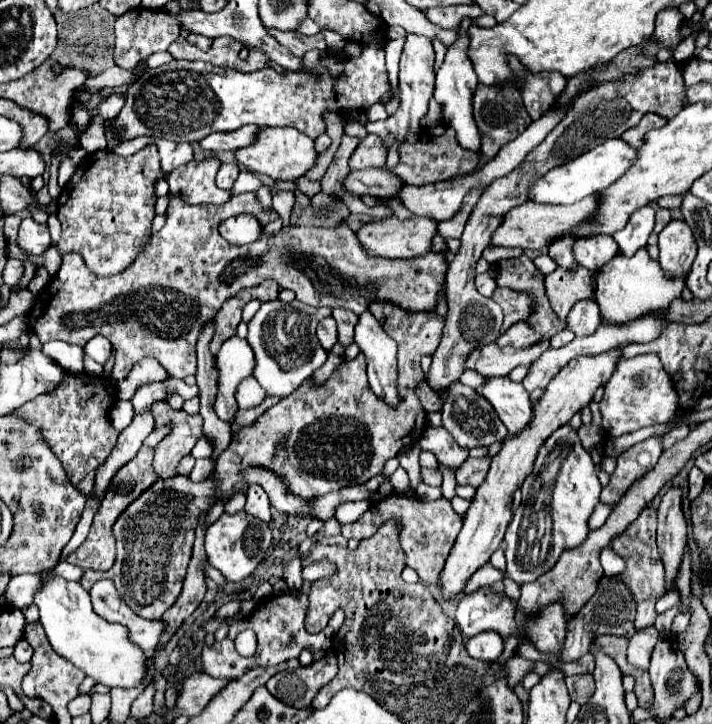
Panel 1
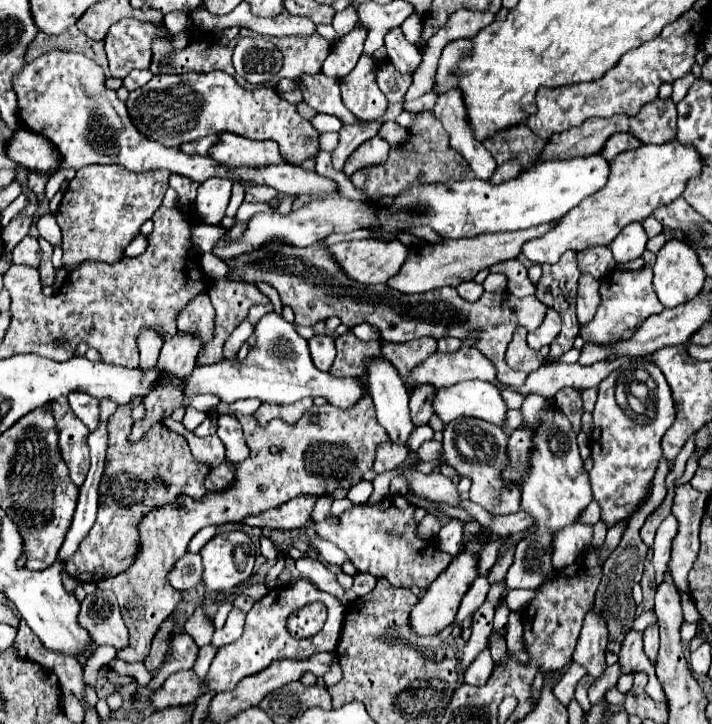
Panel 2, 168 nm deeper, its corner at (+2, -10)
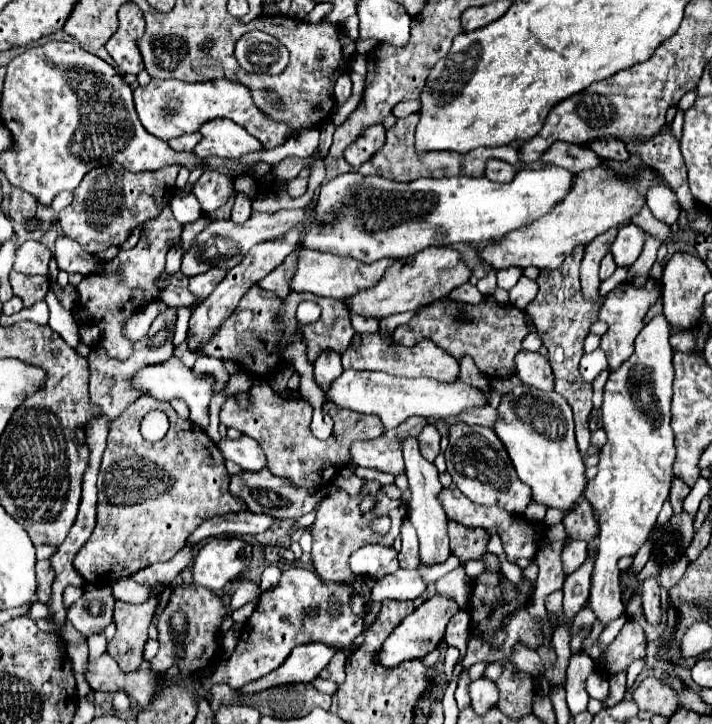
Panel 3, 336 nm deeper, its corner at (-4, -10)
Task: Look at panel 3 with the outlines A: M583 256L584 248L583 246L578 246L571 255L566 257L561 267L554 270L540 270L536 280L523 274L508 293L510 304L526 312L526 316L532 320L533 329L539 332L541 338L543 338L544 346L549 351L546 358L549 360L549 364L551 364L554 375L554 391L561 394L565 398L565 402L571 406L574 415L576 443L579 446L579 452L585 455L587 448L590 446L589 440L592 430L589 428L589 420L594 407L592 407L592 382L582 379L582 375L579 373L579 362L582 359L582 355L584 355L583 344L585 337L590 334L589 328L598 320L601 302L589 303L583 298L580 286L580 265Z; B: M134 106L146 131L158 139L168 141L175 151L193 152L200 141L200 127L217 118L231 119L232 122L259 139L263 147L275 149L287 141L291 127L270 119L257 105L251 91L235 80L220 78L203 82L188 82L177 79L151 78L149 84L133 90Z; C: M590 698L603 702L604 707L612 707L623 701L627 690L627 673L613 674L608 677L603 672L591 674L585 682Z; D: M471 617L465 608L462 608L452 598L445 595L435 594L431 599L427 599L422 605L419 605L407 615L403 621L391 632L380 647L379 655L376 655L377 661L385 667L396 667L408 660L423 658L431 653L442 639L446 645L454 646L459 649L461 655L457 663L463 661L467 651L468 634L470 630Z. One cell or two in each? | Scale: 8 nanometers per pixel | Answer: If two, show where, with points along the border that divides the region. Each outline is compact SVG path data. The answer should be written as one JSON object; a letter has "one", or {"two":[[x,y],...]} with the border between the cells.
{"A":{"two":[[536,280],[538,290],[536,295],[524,307],[524,310]]},"B":{"two":[[199,132],[182,134],[168,142]]},"C":{"two":[[609,677],[609,693],[604,702]]},"D":{"two":[[461,607],[446,624],[442,635],[443,638]]}}

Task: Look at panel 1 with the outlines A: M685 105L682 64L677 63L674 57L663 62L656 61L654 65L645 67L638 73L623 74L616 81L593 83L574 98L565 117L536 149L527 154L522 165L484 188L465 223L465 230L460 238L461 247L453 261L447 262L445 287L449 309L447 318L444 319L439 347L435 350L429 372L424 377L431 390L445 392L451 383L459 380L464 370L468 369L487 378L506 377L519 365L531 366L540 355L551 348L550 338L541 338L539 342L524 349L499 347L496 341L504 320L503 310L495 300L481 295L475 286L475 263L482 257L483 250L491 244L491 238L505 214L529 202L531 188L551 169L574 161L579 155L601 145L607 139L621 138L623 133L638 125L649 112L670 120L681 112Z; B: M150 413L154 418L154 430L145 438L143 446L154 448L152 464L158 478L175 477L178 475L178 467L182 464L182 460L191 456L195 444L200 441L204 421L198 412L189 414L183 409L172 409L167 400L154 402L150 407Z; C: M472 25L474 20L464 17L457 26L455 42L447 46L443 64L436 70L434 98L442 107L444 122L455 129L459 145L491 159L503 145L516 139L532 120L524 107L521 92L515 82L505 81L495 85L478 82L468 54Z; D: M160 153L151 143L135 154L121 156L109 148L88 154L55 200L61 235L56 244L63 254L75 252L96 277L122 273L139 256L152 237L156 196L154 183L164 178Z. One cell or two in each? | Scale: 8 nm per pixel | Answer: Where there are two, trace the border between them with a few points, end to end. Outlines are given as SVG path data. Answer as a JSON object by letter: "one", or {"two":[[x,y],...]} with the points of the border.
{"A":{"two":[[495,343],[491,342],[476,348],[467,357],[464,365],[465,369]]},"B":{"two":[[154,430],[166,425],[169,427],[168,431],[154,448]]},"C":{"two":[[478,82],[471,96],[471,114],[479,133],[480,152]]},"D":"one"}

